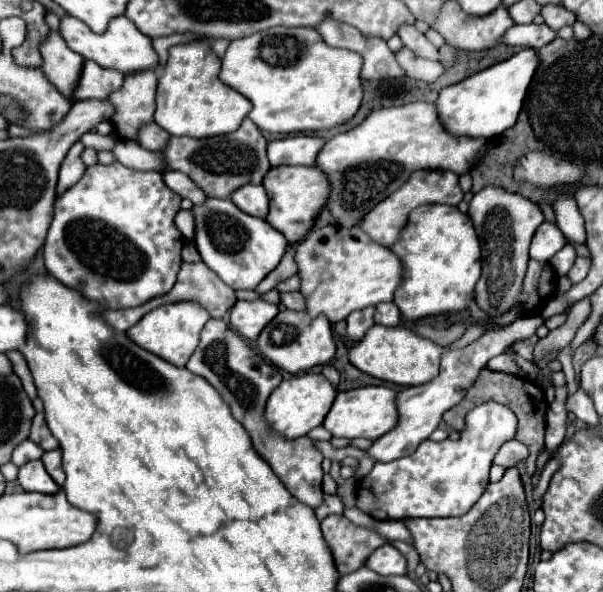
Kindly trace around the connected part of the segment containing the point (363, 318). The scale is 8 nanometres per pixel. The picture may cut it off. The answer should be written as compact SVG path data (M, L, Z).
M362 308L362 310L352 312L352 314L346 318L346 324L348 324L348 328L346 328L348 340L352 340L352 342L360 342L360 340L362 340L364 332L374 326L374 320L372 320L374 310L376 310L376 308Z

